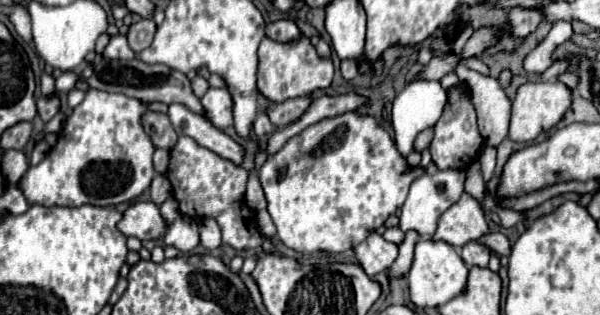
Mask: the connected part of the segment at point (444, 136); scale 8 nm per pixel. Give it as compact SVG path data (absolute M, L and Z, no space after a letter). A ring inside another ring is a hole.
M455 87L449 89L449 99L447 99L447 107L439 119L439 123L435 123L435 137L429 145L433 163L439 169L465 169L483 149L483 137L477 129L477 117L475 117L475 107L471 103L471 99L467 97L467 93L463 91L463 87Z

